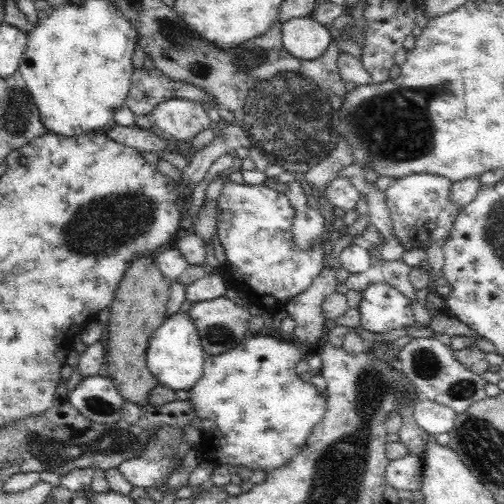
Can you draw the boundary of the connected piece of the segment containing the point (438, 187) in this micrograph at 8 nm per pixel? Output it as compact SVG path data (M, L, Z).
M413 174L395 181L385 190L392 219L392 236L401 242L404 251L438 245L443 250L453 231L462 206L451 200L453 182L435 174Z

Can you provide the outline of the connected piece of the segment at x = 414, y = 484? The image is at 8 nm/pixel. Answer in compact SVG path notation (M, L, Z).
M408 454L392 460L386 467L386 478L397 490L418 490L424 478L423 455Z

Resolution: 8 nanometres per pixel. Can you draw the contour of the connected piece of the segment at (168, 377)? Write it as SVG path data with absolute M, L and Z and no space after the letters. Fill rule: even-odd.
M176 312L167 316L159 328L153 330L147 350L147 367L153 373L160 385L172 390L191 389L203 373L206 352L201 346L199 330L194 326L190 315Z

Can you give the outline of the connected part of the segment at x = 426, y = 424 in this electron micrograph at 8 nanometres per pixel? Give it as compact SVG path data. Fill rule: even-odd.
M426 398L418 400L414 411L418 425L432 436L452 429L457 416L452 408Z

